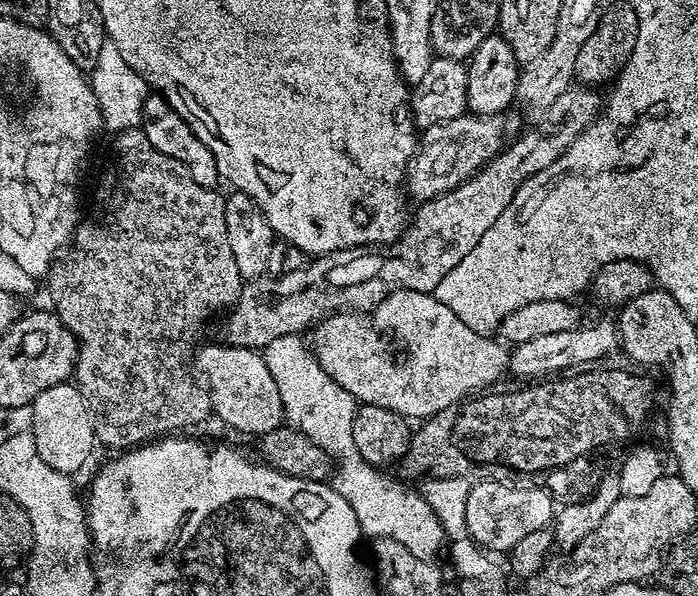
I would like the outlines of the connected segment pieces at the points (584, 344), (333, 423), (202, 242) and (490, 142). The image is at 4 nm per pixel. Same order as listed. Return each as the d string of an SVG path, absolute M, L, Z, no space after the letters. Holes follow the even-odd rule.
M600 320L597 324L561 330L558 334L542 334L542 338L524 340L511 349L508 357L507 371L516 376L532 376L528 378L548 378L553 374L563 373L579 364L588 365L598 358L608 356L617 351L618 328L615 323Z
M299 335L274 338L274 342L270 342L262 349L266 366L270 370L270 374L274 374L274 382L278 382L278 394L282 394L284 412L290 412L290 418L294 418L294 422L298 422L298 429L300 429L300 420L308 420L308 412L312 412L328 430L350 430L352 432L354 414L358 407L357 400L349 392L342 390L342 386L338 386L338 382L334 382L334 378L330 378L330 374L326 374L326 370L322 370L311 347L305 341L303 344L300 339ZM292 388L296 388L300 392L300 396L292 396ZM300 404L304 404L304 408L308 412L300 412Z
M143 128L122 130L115 133L113 140L116 141L112 144L112 161L109 162L108 169L105 170L104 177L96 188L96 204L100 207L100 213L93 220L81 219L77 223L76 230L72 233L70 247L51 265L46 283L48 283L48 292L52 295L51 307L76 338L78 351L74 369L74 387L80 392L82 402L90 414L90 422L97 441L108 448L131 450L153 438L188 430L184 428L192 428L195 424L202 423L207 416L213 415L212 399L207 387L191 371L187 372L190 364L184 359L187 356L189 359L193 355L192 339L196 336L196 327L211 314L212 308L224 310L235 304L240 296L242 277L238 264L234 262L234 254L230 250L230 238L226 238L225 197L219 196L216 188L198 186L198 182L190 178L190 170L186 170L186 166L182 166L178 158L170 158L170 154L162 154L162 150L154 150Z
M465 114L423 129L406 173L407 195L416 202L429 200L470 180L505 147L503 119L500 114Z

